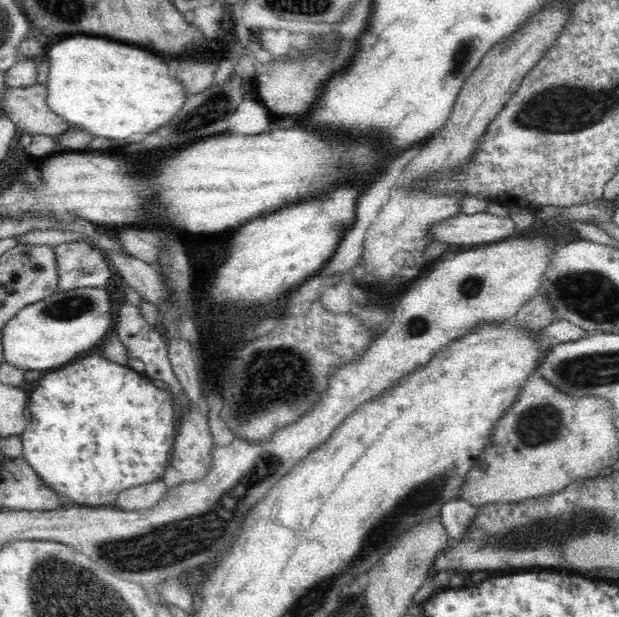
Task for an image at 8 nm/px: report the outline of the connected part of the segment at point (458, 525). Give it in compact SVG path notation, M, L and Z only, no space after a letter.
M459 497L440 506L441 520L448 529L448 543L460 540L470 526L470 522L476 518L477 508Z

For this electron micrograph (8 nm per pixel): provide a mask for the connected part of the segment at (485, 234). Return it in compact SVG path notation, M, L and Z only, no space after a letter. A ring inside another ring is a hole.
M486 211L471 215L458 214L432 226L432 240L459 247L497 243L514 234L514 222L494 218Z

